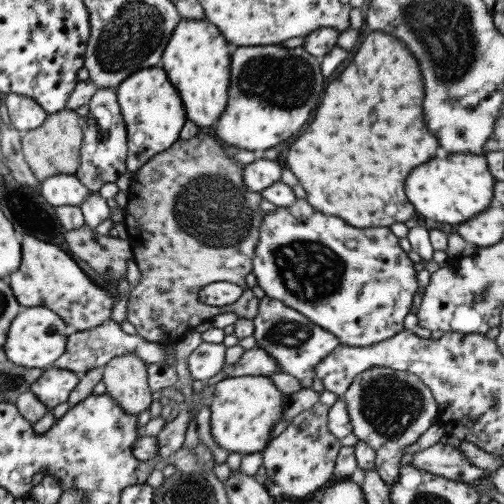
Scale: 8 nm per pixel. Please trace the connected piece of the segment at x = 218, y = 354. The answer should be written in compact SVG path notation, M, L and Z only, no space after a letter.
M201 342L187 357L187 372L193 381L206 382L223 367L223 352L226 347L221 344Z

